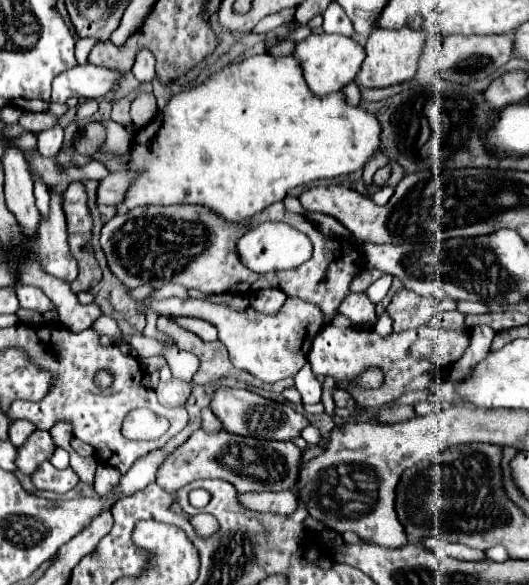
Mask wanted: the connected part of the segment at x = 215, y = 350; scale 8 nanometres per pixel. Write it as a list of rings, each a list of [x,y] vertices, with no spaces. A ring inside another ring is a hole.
[[[158,317],[156,327],[166,337],[174,339],[174,343],[180,349],[190,351],[200,359],[200,367],[198,367],[198,371],[192,379],[194,383],[208,383],[208,381],[214,381],[214,379],[220,379],[220,377],[234,377],[238,381],[244,381],[244,383],[250,383],[250,385],[256,385],[256,387],[262,387],[262,389],[268,389],[268,391],[274,391],[274,393],[282,393],[286,387],[294,385],[292,377],[284,379],[280,383],[274,383],[274,385],[262,385],[262,381],[256,379],[254,375],[248,375],[246,371],[232,367],[232,363],[228,359],[228,349],[224,347],[224,343],[220,343],[220,341],[206,343],[198,335],[178,327],[168,317]]]

